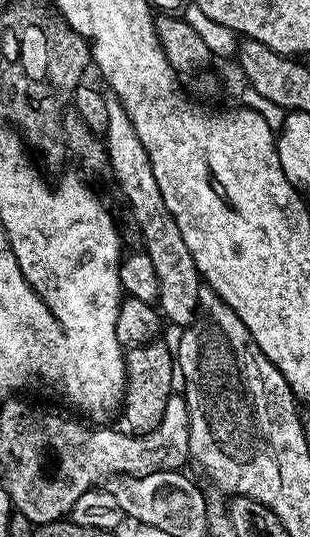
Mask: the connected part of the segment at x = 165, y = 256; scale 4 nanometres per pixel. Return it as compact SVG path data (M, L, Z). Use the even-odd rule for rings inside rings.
M106 98L108 108L108 124L104 131L108 161L108 170L114 173L118 181L118 190L126 197L130 205L130 214L142 233L144 253L152 260L152 268L156 268L158 281L157 309L167 323L175 322L178 328L185 328L193 322L198 314L198 296L200 293L200 275L192 260L192 252L188 252L188 244L184 244L184 236L180 236L180 228L168 212L168 204L164 204L164 196L160 196L160 188L156 184L156 176L152 173L152 164L148 160L148 152L144 152L144 144L140 144L140 136L130 123L126 109L117 98Z

